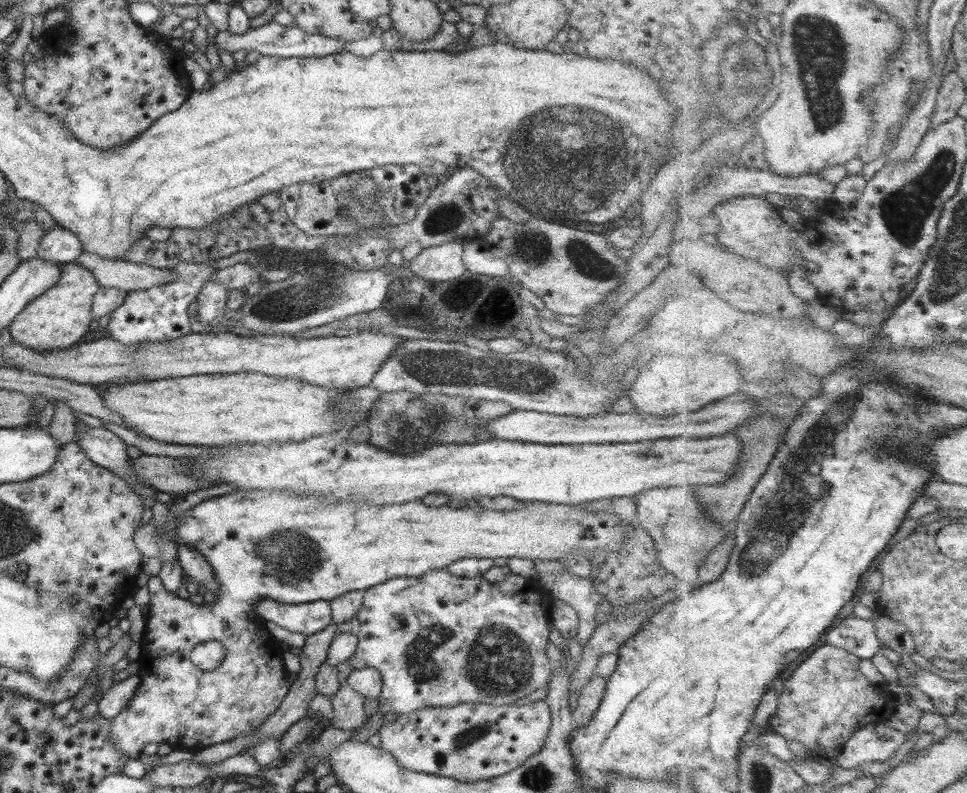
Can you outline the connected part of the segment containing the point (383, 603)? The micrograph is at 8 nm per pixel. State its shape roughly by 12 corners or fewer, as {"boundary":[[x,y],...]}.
{"boundary":[[446,568],[364,589],[378,712],[546,688],[550,597]]}

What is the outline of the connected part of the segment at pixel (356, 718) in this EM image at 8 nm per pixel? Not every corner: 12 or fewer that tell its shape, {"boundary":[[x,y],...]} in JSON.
{"boundary":[[347,686],[331,699],[333,727],[359,729],[364,699]]}

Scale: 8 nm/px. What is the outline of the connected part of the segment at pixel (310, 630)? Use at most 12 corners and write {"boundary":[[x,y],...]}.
{"boundary":[[265,599],[261,623],[317,634],[332,623],[327,601],[285,604]]}

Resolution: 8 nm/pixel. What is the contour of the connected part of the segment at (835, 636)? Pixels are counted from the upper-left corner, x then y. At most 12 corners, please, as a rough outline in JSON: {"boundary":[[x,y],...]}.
{"boundary":[[852,614],[826,642],[873,658],[882,644],[873,620]]}

